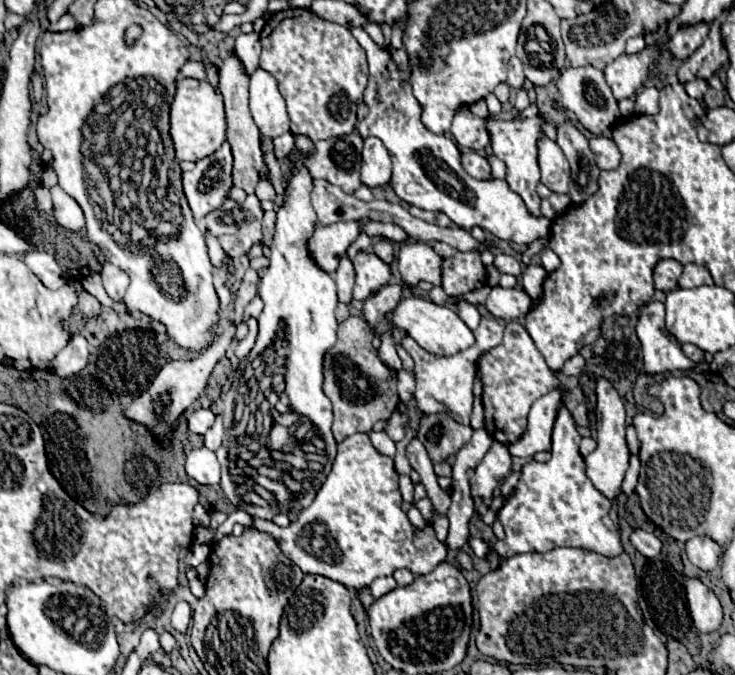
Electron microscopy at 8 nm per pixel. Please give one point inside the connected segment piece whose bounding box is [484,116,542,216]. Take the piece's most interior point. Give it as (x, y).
(515, 142)

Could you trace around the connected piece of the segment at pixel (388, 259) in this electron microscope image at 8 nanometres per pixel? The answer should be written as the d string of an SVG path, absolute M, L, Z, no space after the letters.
M386 238L378 240L378 242L372 246L372 250L374 250L374 254L376 254L380 260L384 260L384 264L392 264L392 262L394 262L394 248L392 248L392 242L390 242L390 240L386 240Z

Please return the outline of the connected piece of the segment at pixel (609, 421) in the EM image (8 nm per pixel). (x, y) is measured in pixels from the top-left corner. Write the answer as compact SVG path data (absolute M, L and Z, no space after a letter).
M598 378L596 380L596 396L598 396L598 406L596 406L596 488L606 496L614 498L620 494L620 484L624 480L626 468L628 468L628 446L624 440L624 428L626 428L626 410L622 404L622 398L618 396L616 388L612 386L610 380Z

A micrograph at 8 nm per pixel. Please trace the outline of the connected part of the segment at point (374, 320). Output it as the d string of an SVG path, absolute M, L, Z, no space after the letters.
M388 284L380 292L370 296L362 308L362 316L368 324L368 328L374 330L386 318L386 314L396 308L396 304L400 300L402 300L402 286L400 284Z

